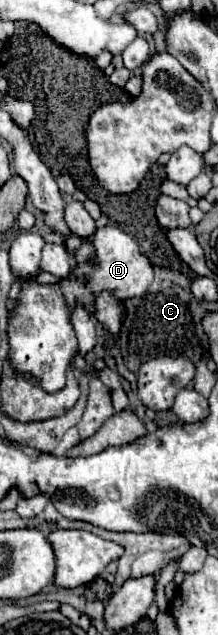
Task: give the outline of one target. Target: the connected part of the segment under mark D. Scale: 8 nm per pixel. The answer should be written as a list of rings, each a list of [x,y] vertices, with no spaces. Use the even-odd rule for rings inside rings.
[[[108,225],[108,227],[102,227],[102,229],[96,231],[92,243],[96,245],[98,263],[96,265],[78,265],[74,269],[74,277],[76,277],[74,281],[62,279],[58,283],[64,291],[64,295],[66,295],[66,303],[70,305],[70,309],[72,309],[74,301],[80,301],[88,311],[92,311],[92,303],[102,291],[110,291],[118,299],[130,299],[130,297],[142,295],[150,287],[150,283],[152,283],[152,265],[140,253],[138,243],[132,241],[130,235],[126,235],[118,227]],[[84,279],[86,279],[86,285],[84,285]]]

